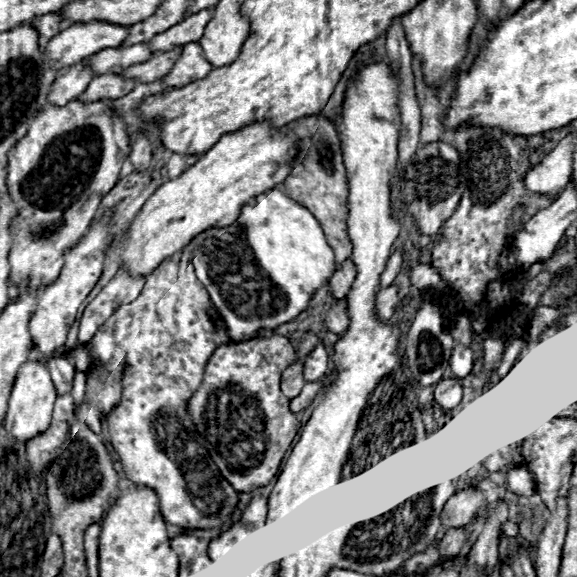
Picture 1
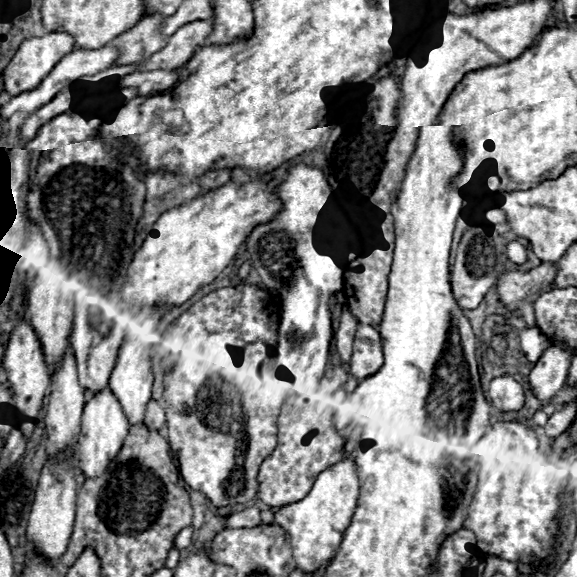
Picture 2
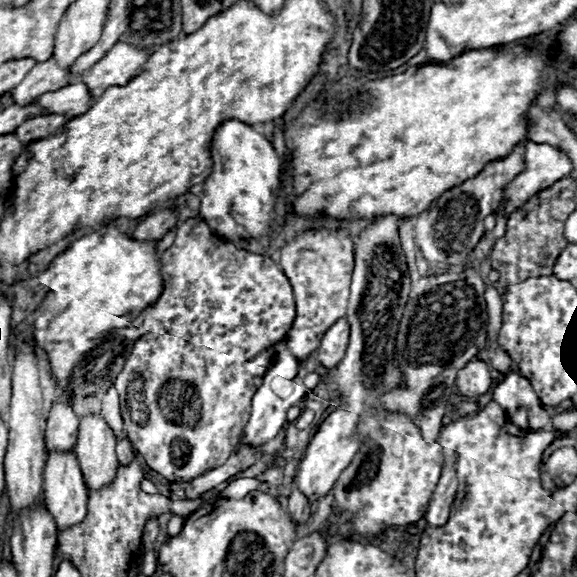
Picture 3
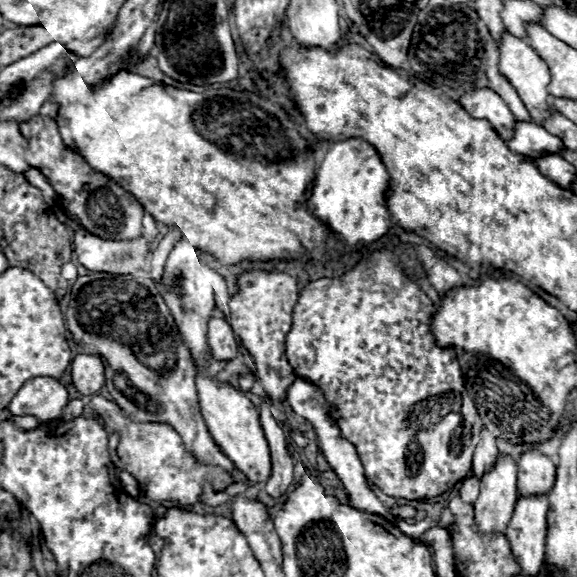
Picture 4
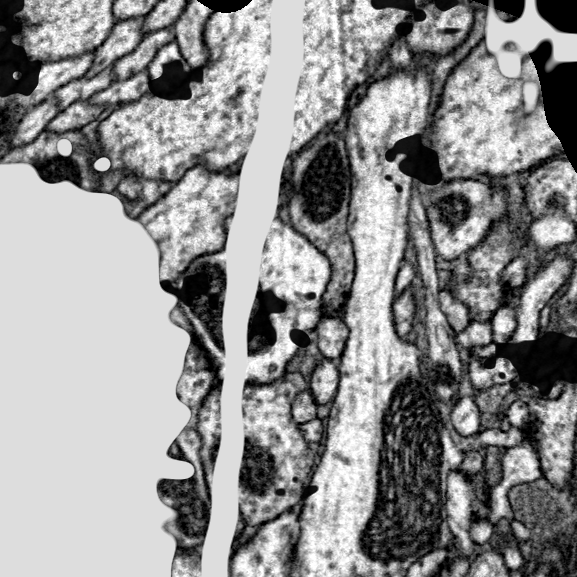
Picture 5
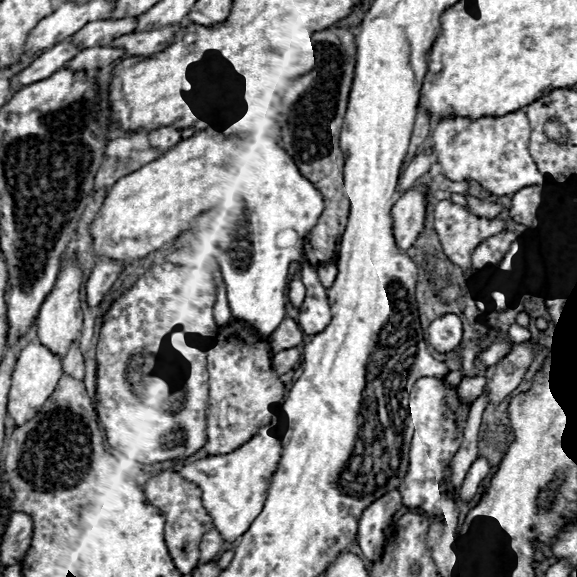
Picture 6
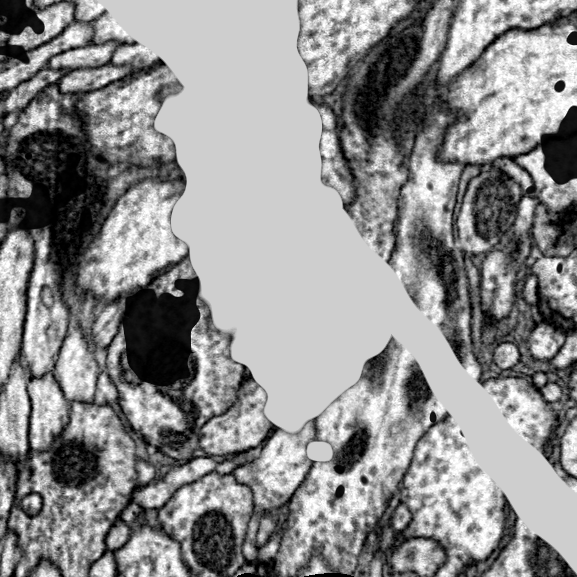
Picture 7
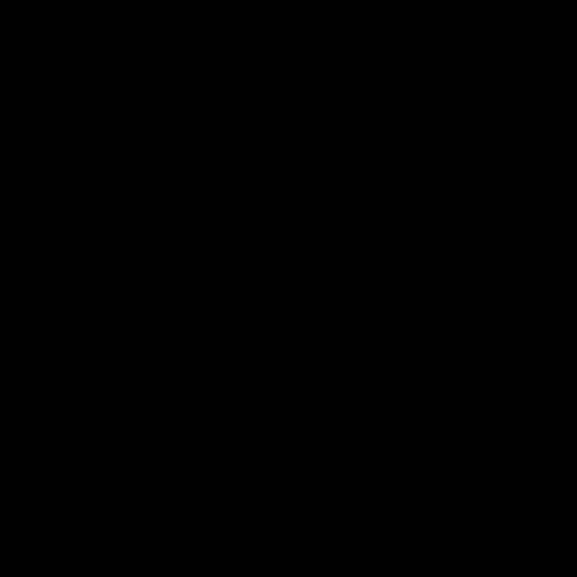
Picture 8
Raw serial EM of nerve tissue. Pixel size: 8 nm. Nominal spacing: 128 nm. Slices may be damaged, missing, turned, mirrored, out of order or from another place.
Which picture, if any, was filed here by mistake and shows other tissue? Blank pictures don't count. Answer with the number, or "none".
none

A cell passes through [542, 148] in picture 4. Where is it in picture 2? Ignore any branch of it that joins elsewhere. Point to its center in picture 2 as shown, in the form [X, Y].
[146, 83]

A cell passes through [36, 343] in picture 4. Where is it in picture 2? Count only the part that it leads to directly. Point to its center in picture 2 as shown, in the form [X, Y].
[574, 316]

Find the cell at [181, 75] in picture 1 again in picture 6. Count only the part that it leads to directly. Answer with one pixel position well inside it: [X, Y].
[214, 5]

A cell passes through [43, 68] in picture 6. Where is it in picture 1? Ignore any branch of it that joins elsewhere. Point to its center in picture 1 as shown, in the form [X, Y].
[72, 82]

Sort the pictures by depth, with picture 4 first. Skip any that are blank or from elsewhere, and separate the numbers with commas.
4, 3, 7, 2, 6, 5, 1

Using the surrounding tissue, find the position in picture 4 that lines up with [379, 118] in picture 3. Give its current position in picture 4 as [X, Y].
[205, 140]

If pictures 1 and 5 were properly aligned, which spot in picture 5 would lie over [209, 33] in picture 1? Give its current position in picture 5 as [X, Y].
[186, 41]

